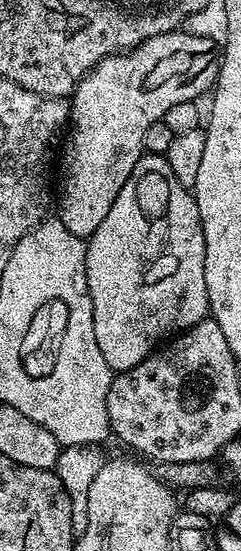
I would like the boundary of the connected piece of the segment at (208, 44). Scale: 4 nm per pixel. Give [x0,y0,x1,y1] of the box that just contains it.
[59,29,219,239]

